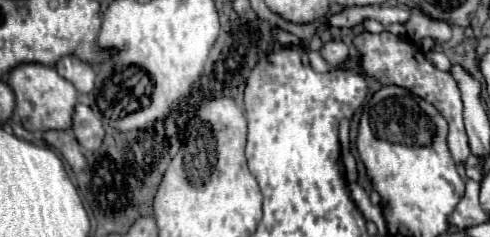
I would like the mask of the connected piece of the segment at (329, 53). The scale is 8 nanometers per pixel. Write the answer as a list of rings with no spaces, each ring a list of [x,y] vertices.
[[[329,40],[323,44],[323,48],[319,52],[333,66],[339,66],[349,56],[349,48],[343,40]]]

